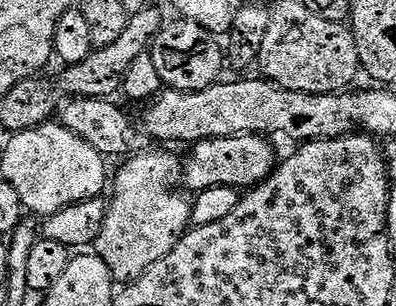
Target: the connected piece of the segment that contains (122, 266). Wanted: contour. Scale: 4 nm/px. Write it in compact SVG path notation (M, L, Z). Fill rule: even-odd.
M142 151L123 163L126 164L119 169L115 179L114 176L112 179L114 200L111 201L110 207L108 203L102 216L102 226L96 236L96 254L103 261L108 261L107 268L115 280L133 281L156 261L160 261L160 257L167 255L186 234L191 224L191 204L170 192L168 178L174 173L174 159L170 154L164 151Z

